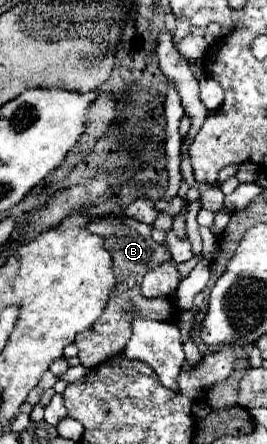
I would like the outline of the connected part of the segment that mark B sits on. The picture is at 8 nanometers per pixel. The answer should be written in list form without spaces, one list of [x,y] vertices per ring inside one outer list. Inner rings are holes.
[[[109,214],[109,216],[101,216],[99,220],[91,220],[87,224],[87,230],[105,240],[105,248],[109,250],[109,254],[113,258],[113,272],[117,278],[117,284],[109,296],[109,302],[103,310],[103,316],[87,332],[79,332],[79,336],[75,338],[81,364],[87,370],[91,370],[97,364],[115,356],[117,352],[123,352],[123,348],[131,336],[131,314],[129,314],[129,310],[131,312],[135,310],[139,316],[151,318],[151,320],[173,320],[177,314],[177,308],[169,298],[145,298],[139,292],[139,282],[145,276],[145,272],[151,266],[159,266],[159,264],[171,260],[169,250],[151,238],[151,228],[147,224],[133,220],[133,218],[127,218],[127,216]]]

